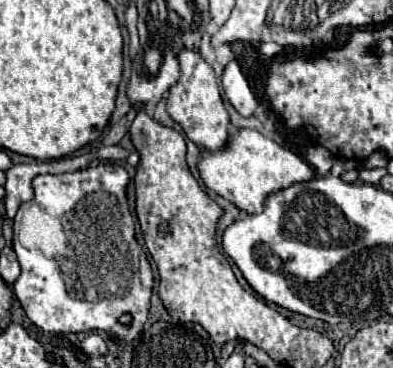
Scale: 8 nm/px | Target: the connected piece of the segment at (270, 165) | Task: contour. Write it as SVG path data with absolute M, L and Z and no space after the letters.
M238 129L232 133L220 151L200 147L198 171L210 191L222 195L246 213L260 213L266 195L314 177L314 169L300 155L280 147L272 139L252 129Z

